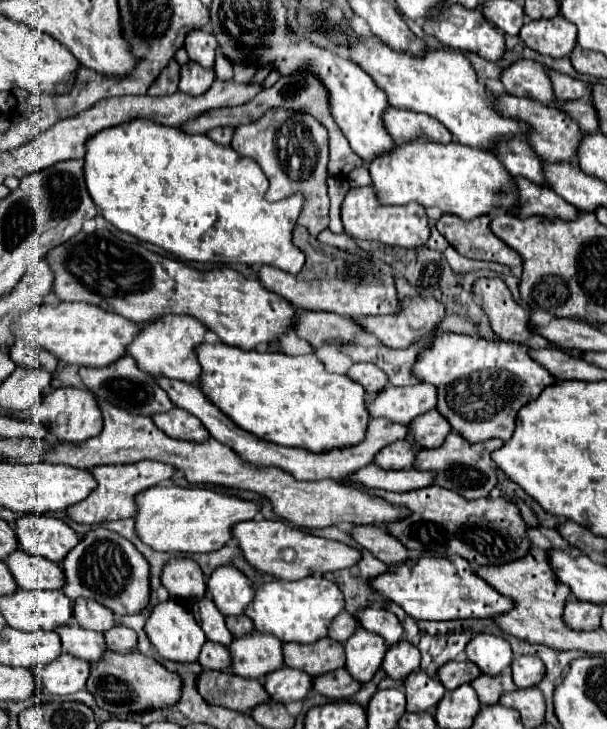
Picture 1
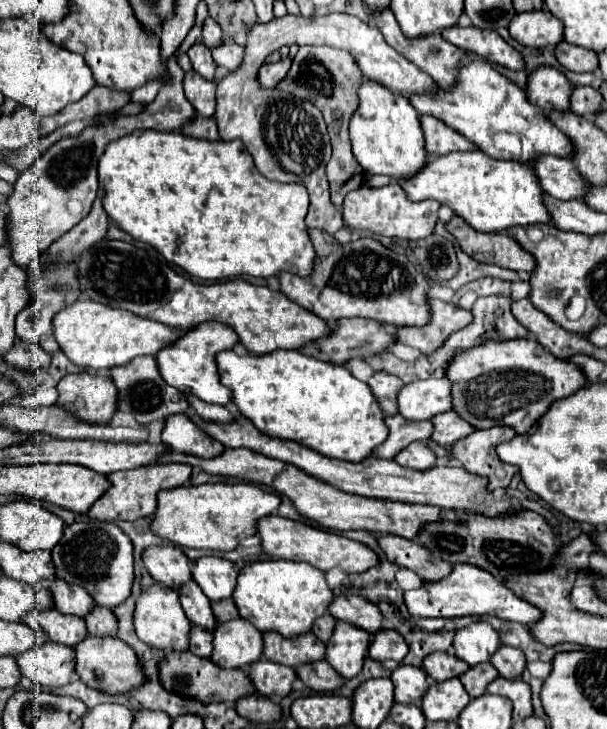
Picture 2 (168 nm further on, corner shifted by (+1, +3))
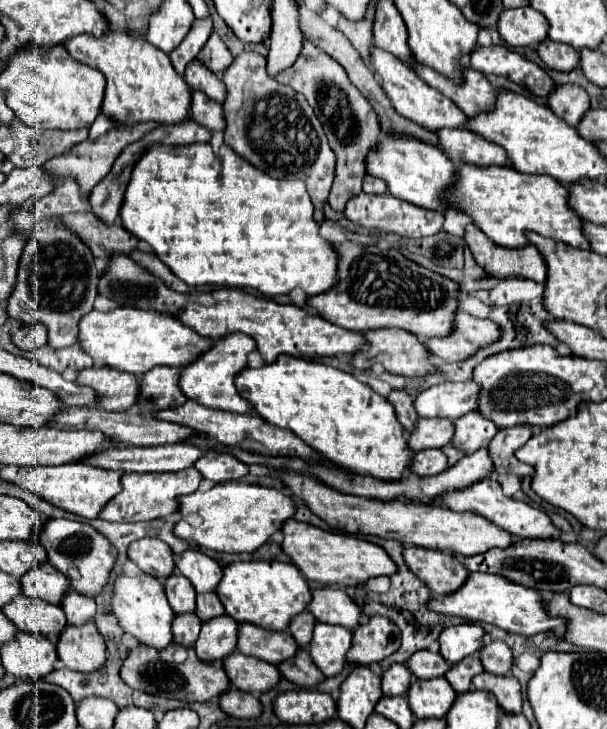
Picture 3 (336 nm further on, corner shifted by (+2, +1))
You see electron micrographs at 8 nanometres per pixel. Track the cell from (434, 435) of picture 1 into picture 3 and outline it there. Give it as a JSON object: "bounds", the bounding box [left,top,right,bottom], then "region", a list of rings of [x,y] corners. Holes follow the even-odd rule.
{"bounds":[452,411,498,453],"region":[[[476,411],[462,415],[462,419],[454,421],[456,435],[452,437],[452,445],[464,453],[474,453],[476,449],[488,445],[488,441],[496,435],[498,427],[478,415]]]}

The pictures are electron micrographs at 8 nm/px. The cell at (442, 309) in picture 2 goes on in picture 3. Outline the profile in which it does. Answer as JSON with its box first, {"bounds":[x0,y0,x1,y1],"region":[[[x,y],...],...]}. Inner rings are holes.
{"bounds":[424,311,500,363],"region":[[[464,311],[456,313],[454,319],[456,327],[452,327],[452,335],[446,335],[444,339],[428,339],[424,345],[432,355],[452,363],[462,361],[470,357],[476,349],[496,341],[500,337],[500,329],[490,319],[478,319]]]}

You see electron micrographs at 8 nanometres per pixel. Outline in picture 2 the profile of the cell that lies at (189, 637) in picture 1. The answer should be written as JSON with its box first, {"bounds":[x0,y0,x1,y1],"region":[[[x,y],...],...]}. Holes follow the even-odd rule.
{"bounds":[133,585,191,651],"region":[[[151,585],[151,587],[141,591],[141,595],[135,601],[133,625],[135,625],[137,637],[155,649],[161,649],[161,651],[185,651],[185,649],[189,649],[187,633],[191,629],[191,623],[181,609],[177,591],[173,591],[165,585]]]}

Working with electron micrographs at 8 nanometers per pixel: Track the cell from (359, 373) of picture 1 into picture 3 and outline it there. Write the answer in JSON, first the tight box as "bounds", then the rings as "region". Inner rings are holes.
{"bounds":[386,389,418,433],"region":[[[392,389],[390,395],[388,395],[386,399],[388,399],[388,403],[394,405],[394,409],[396,409],[396,417],[398,417],[398,421],[402,423],[402,427],[406,429],[406,433],[410,433],[412,427],[414,427],[414,423],[418,421],[418,415],[416,415],[414,405],[412,405],[412,397],[406,395],[404,391],[396,391],[396,389]]]}

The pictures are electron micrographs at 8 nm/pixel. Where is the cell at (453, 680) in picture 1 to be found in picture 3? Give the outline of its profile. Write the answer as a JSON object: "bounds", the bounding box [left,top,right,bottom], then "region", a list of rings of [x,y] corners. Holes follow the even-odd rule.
{"bounds":[408,649,450,679],"region":[[[424,649],[424,651],[416,651],[412,659],[408,659],[408,667],[418,679],[432,679],[432,677],[444,677],[450,669],[450,663],[442,659],[440,653],[432,653]]]}

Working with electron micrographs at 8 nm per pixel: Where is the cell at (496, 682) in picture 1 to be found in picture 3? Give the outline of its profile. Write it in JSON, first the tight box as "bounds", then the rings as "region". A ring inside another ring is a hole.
{"bounds":[446,655,484,695],"region":[[[470,655],[470,657],[462,659],[460,663],[452,665],[452,669],[446,673],[446,679],[452,683],[454,691],[458,695],[462,695],[462,693],[472,689],[472,679],[474,679],[474,675],[480,675],[480,673],[484,673],[480,657]]]}

